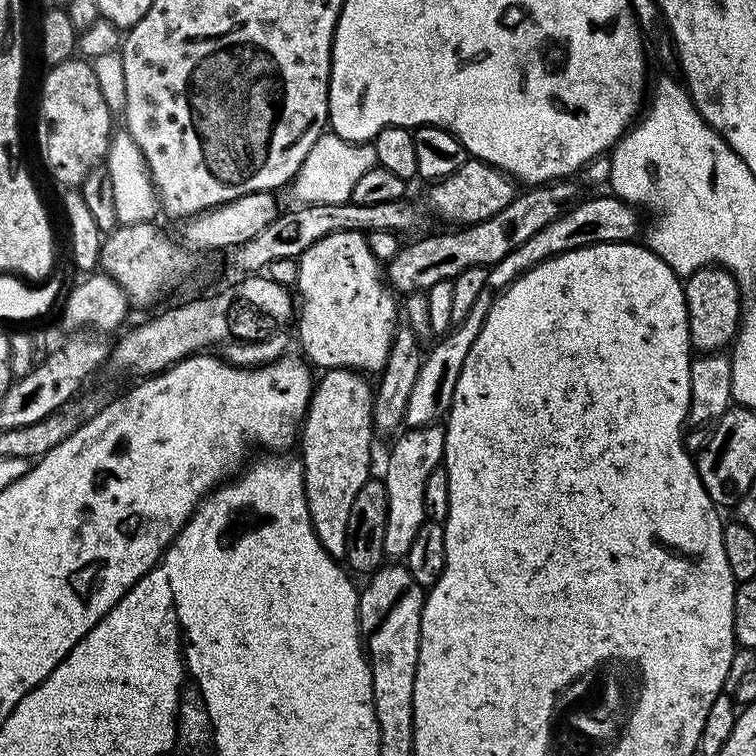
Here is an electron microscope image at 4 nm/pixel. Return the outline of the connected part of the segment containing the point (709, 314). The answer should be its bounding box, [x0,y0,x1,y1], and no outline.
[683,268,742,353]

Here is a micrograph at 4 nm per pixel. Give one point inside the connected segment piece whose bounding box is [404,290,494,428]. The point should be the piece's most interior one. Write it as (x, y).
(433, 392)

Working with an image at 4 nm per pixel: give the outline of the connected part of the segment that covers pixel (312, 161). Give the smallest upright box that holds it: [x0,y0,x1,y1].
[290,130,377,205]

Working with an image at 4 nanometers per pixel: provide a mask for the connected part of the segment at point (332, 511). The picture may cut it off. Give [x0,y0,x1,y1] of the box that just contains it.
[298,368,373,560]

